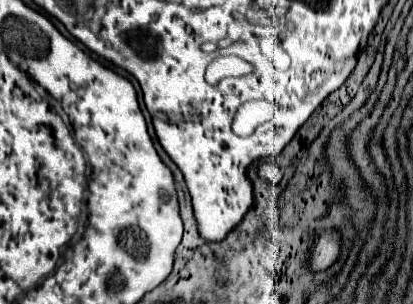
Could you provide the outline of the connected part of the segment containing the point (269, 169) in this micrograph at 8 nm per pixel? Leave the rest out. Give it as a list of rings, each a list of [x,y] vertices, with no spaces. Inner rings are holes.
[[[265,161],[261,167],[259,167],[259,173],[263,179],[267,179],[269,183],[273,185],[279,185],[281,183],[281,169],[277,163],[271,163],[271,161]]]

